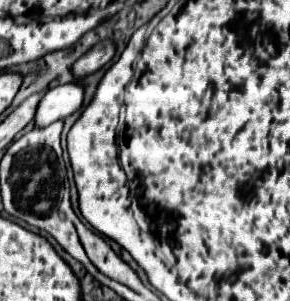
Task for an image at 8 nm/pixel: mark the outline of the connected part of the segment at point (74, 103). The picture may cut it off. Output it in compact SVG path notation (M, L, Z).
M76 82L46 90L44 96L40 98L36 116L32 120L34 128L44 128L56 120L64 120L82 106L82 98L84 98L84 90Z

